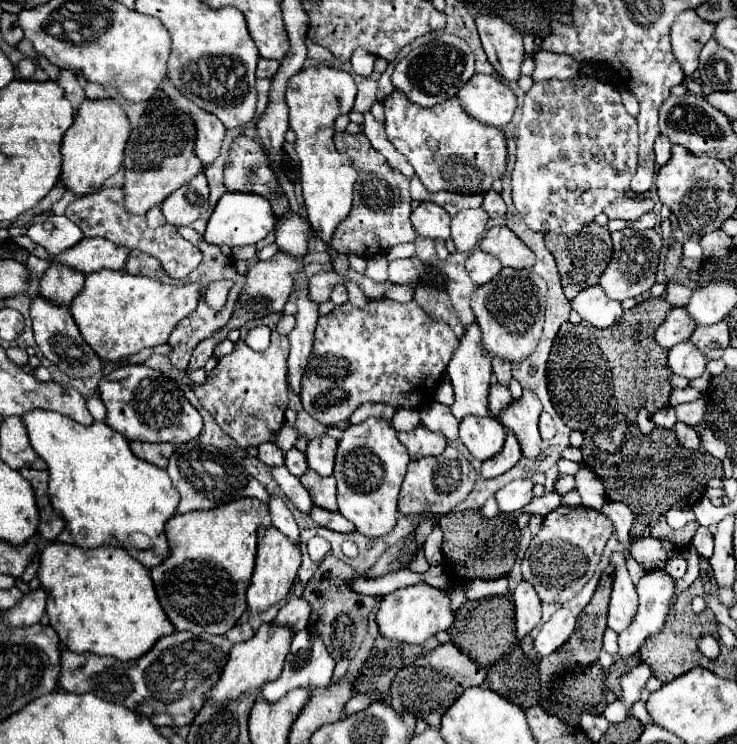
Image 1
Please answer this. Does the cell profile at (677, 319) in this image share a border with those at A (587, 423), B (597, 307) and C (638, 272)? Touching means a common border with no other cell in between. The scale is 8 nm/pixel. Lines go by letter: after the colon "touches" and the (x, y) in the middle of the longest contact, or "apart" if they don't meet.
A: touches (657, 328)
B: apart
C: apart

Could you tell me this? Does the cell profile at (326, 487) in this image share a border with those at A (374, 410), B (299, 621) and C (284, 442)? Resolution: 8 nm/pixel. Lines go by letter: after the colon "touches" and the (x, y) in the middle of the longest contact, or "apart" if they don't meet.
A: apart
B: apart
C: apart

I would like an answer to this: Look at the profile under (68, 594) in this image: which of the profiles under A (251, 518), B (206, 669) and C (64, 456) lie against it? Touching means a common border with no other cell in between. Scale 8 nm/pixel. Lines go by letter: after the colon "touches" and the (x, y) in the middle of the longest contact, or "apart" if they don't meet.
A: touches (159, 600)
B: touches (114, 656)
C: touches (106, 546)

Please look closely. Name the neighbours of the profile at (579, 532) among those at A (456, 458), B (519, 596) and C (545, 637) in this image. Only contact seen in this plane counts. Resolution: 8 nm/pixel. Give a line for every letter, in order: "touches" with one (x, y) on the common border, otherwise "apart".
A: apart
B: touches (533, 588)
C: touches (553, 602)

